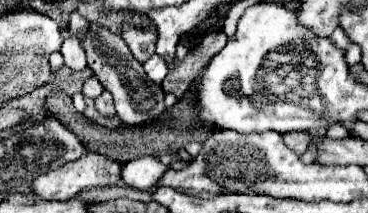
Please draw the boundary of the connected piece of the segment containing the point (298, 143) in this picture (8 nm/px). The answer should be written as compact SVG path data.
M286 132L284 142L298 154L306 152L308 142L310 142L310 132Z

